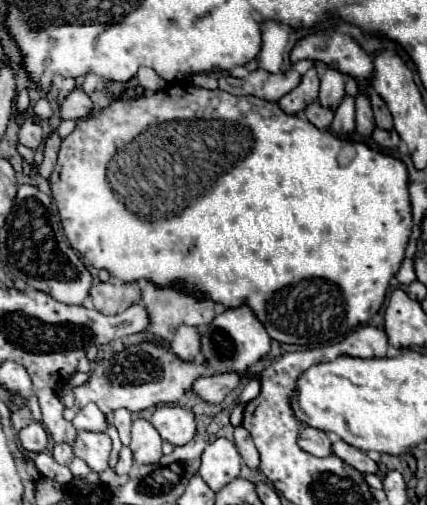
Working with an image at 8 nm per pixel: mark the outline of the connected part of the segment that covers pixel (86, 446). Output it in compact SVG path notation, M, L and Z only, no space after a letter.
M78 432L76 440L72 442L74 456L82 458L92 472L104 472L108 468L108 456L112 450L112 442L108 434L96 432Z

